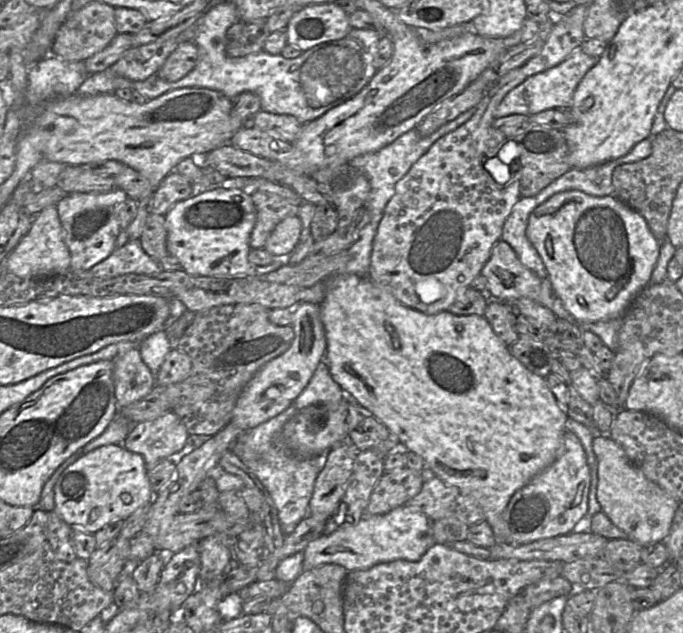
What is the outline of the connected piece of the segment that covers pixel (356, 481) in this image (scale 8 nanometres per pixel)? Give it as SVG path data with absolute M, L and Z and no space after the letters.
M373 450L357 453L344 496L335 513L328 519L324 535L333 533L344 523L356 523L363 516L374 487L385 472L381 454Z

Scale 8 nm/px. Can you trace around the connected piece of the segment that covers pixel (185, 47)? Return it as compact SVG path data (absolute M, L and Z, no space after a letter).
M182 42L170 54L156 74L165 81L177 81L195 67L197 60L198 47L195 43Z

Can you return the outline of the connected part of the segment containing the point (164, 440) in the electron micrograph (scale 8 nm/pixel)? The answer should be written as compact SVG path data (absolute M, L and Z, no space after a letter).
M173 411L154 419L133 424L123 446L140 454L147 469L180 451L190 434Z

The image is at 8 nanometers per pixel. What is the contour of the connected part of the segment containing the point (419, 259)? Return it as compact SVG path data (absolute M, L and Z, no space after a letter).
M577 4L566 14L553 15L553 27L541 51L526 61L522 66L509 71L505 76L501 77L496 83L491 85L488 88L486 95L476 106L476 111L472 117L455 130L436 140L431 147L411 166L404 177L401 178L396 184L395 194L386 205L383 217L379 223L377 233L374 238L370 257L369 277L376 284L381 285L383 288L389 291L402 304L426 314L434 314L440 311L448 310L448 308L455 301L457 294L462 291L462 289L470 287L474 278L480 274L481 269L490 257L493 246L497 241L501 240L503 224L519 198L530 197L538 194L552 181L571 169L571 165L569 163L568 145L561 129L555 129L539 124L532 124L520 134L514 137L506 137L501 131L493 127L493 121L495 119L495 109L508 92L522 83L528 77L558 65L568 56L570 56L574 50L581 47L582 43L586 39L584 33L584 21L587 15L588 6L589 5L585 4Z

